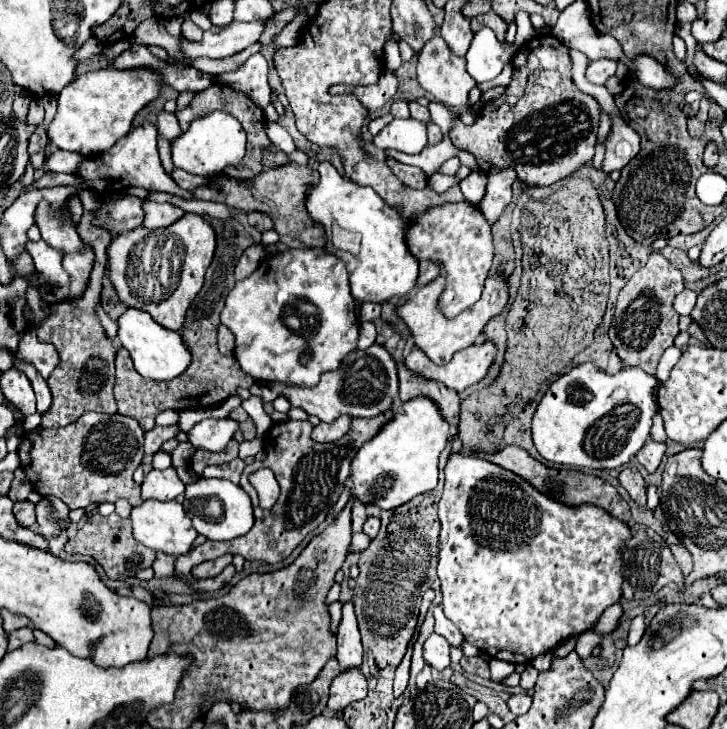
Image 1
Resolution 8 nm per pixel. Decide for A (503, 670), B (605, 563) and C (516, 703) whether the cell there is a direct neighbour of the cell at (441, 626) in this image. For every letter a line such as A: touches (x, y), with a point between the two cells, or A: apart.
A: apart
B: touches (452, 622)
C: apart

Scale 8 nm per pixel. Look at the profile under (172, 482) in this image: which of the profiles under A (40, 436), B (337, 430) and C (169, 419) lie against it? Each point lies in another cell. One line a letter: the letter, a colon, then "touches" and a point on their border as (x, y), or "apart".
A: touches (141, 492)
B: apart
C: apart

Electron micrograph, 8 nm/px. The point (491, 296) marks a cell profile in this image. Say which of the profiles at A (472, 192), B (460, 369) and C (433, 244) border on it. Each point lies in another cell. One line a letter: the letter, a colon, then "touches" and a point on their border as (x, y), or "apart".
A: apart
B: touches (437, 363)
C: touches (463, 309)

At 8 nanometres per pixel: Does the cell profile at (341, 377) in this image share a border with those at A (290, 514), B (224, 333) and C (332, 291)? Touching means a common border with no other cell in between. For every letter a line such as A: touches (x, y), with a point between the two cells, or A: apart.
A: touches (372, 416)
B: apart
C: touches (305, 386)

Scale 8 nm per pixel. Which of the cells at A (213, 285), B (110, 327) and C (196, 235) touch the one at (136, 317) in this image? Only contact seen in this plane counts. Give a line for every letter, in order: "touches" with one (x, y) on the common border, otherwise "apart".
A: touches (157, 379)
B: touches (117, 331)
C: touches (153, 319)

